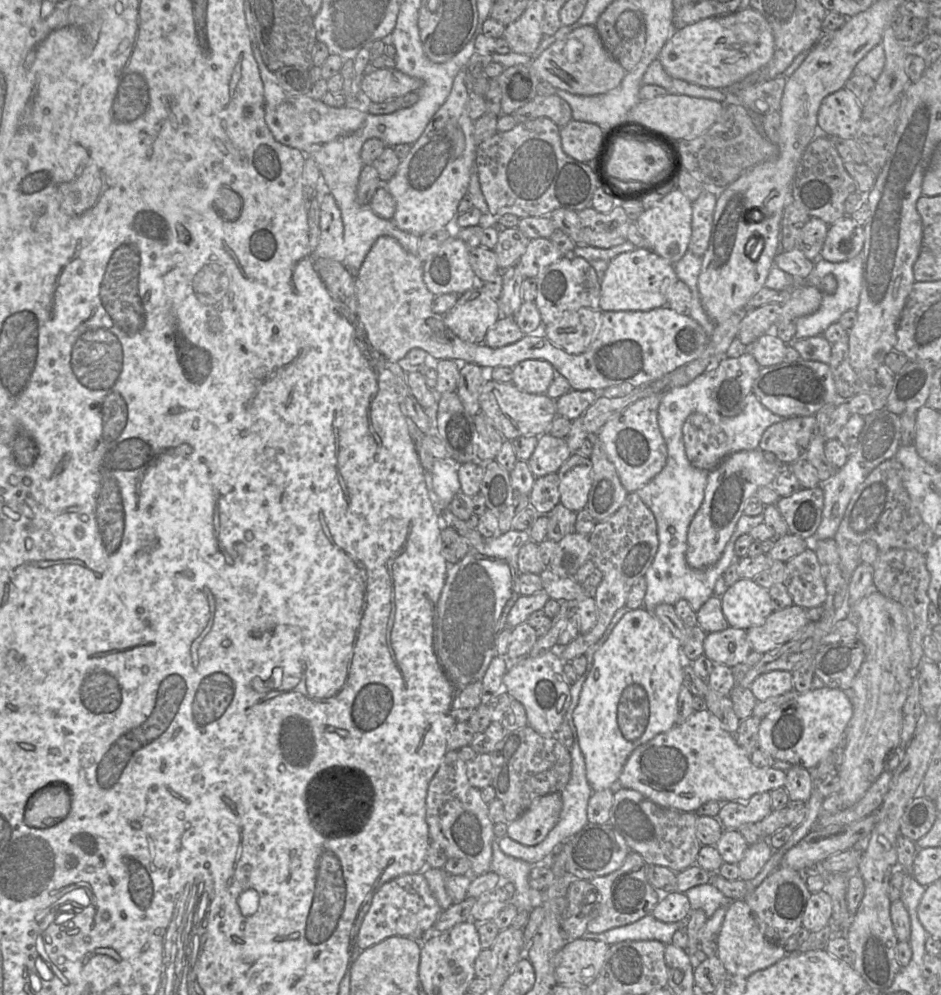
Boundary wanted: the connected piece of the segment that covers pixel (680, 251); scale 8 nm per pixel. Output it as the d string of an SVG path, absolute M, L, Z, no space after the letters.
M676 187L653 207L644 210L635 223L640 234L649 243L649 249L675 264L688 250L692 234L692 202Z

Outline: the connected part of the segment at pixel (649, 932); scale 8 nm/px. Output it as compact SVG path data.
M648 914L632 924L613 928L603 933L594 934L586 931L581 939L602 941L609 946L619 942L640 940L657 940L670 944L673 934L683 927L687 927L687 920L662 922Z

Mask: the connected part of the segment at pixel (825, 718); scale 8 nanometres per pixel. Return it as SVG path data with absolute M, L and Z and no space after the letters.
M827 686L811 689L797 694L762 719L758 733L758 748L775 760L815 769L832 749L844 744L845 731L852 715L852 703L845 691Z

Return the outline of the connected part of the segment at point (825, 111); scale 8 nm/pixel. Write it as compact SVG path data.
M846 87L826 96L819 107L818 132L854 139L862 119L862 106Z

